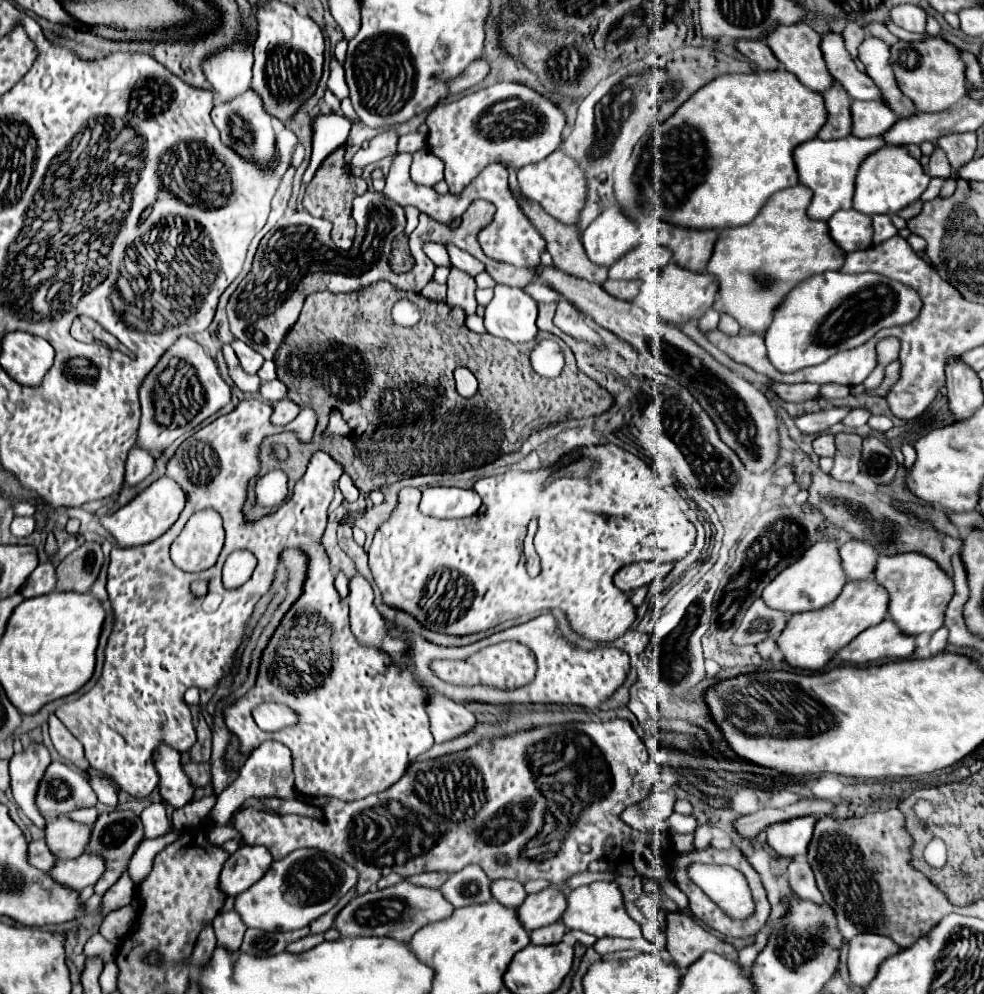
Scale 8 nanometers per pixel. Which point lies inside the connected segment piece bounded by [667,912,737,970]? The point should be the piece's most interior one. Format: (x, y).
(686, 941)

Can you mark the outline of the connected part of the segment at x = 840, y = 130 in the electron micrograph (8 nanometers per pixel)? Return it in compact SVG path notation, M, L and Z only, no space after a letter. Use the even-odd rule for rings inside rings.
M833 82L825 92L825 106L829 112L827 124L819 132L821 140L835 140L835 138L845 138L851 134L851 96L839 82Z

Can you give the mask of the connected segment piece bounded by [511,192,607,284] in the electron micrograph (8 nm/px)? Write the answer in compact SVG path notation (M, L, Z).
M511 192L513 194L513 198L515 200L519 200L519 208L527 214L527 218L529 218L529 222L543 234L543 238L547 240L547 250L549 250L549 254L551 254L551 258L553 258L553 264L561 270L561 272L565 272L565 274L571 274L571 276L579 276L579 278L583 278L583 280L589 280L589 282L597 282L597 284L603 284L605 280L607 280L607 268L605 266L595 266L595 264L591 264L591 260L587 258L587 254L585 254L585 250L583 250L583 242L581 242L581 232L575 228L567 228L565 224L561 226L555 218L551 220L549 218L549 214L545 214L545 210L537 204L537 202L531 202L531 200L525 200L525 196L521 196L521 194L515 194L515 192Z

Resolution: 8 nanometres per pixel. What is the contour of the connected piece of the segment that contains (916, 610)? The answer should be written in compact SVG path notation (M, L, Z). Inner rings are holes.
M925 554L881 556L873 578L887 588L891 596L889 614L905 634L933 634L943 626L947 602L953 598L953 578L945 574L935 560L927 558Z

